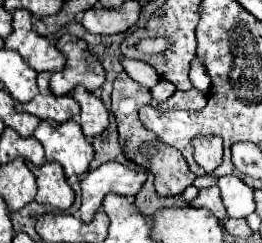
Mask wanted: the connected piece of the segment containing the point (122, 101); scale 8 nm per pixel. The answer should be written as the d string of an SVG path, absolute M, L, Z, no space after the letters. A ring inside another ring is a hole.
M126 71L118 73L116 81L114 81L114 91L112 91L112 113L118 121L118 133L120 133L120 147L126 155L128 161L136 163L142 169L148 169L154 175L154 187L156 193L166 197L166 195L180 195L188 185L192 185L192 181L196 179L194 175L190 177L190 169L182 157L180 151L168 147L166 143L160 143L160 139L156 139L156 135L152 135L152 131L148 131L140 119L138 119L138 109L142 105L154 105L154 97L150 95L150 91L142 85L138 85L134 79L128 77Z

